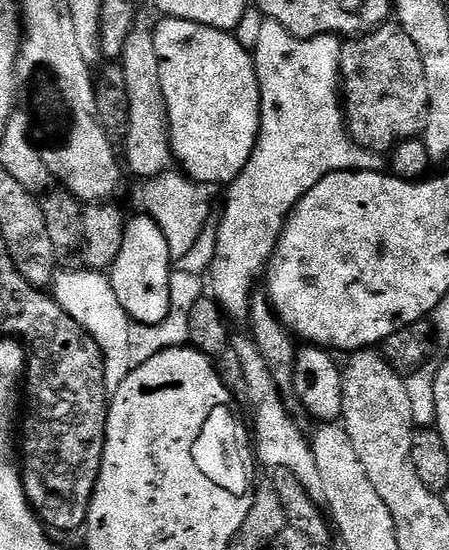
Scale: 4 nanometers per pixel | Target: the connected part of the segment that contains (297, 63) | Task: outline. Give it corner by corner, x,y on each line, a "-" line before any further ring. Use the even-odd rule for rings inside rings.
266,19
259,32
254,33
253,59
261,90
261,126
253,154
241,174
226,189
227,205
219,220
219,233
215,236
215,257
211,260
209,292
224,317
246,321
251,315
251,298
255,279
264,275
271,256
283,233
285,218
297,202
321,178
334,172
378,172
385,160
374,148
362,148
351,139
345,123
345,108
341,103
340,37
314,36
308,40
297,38
276,20

